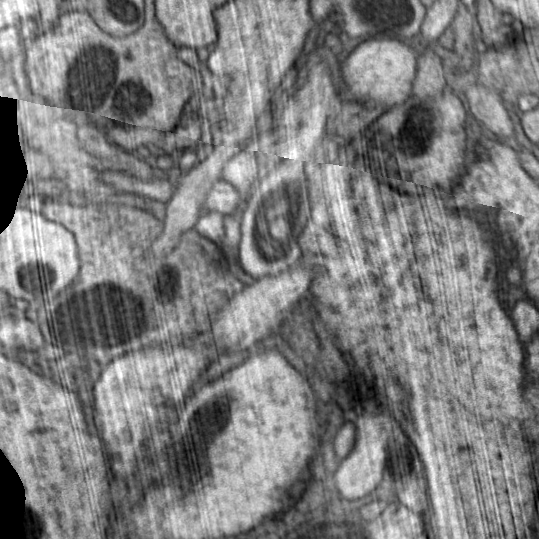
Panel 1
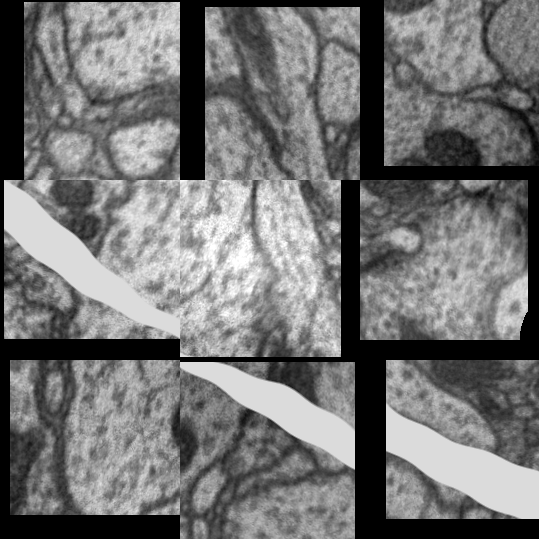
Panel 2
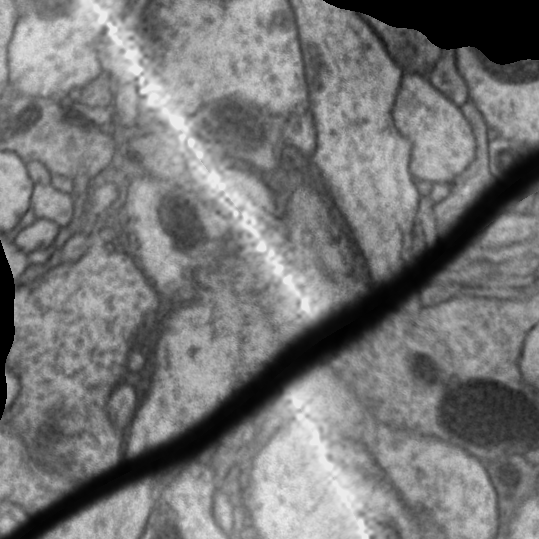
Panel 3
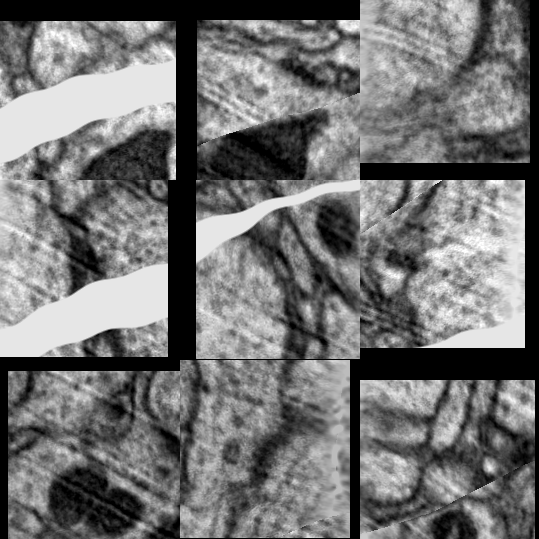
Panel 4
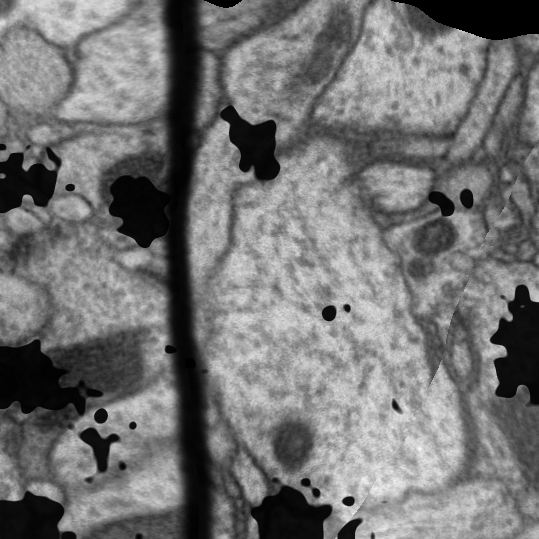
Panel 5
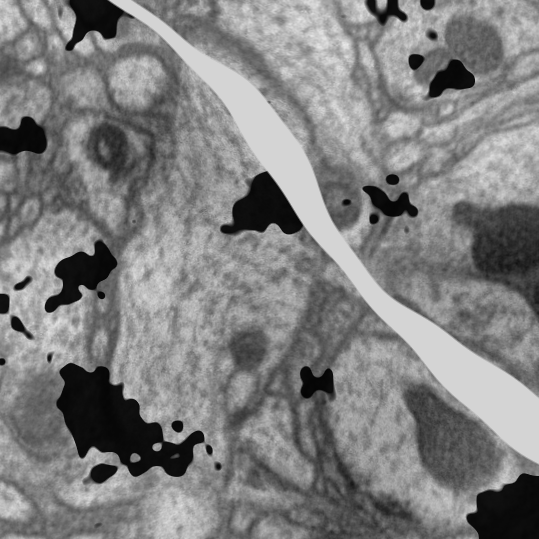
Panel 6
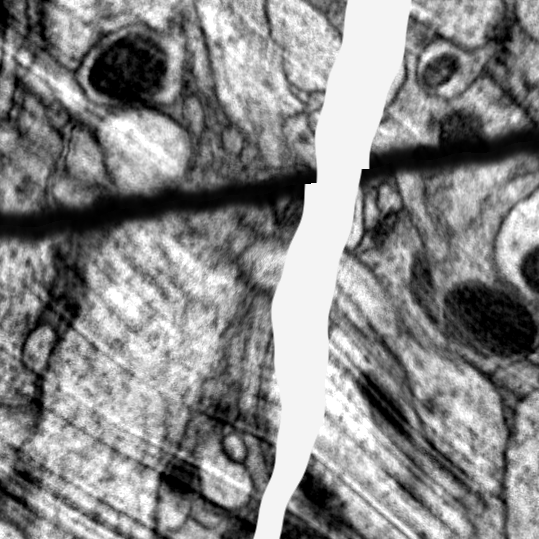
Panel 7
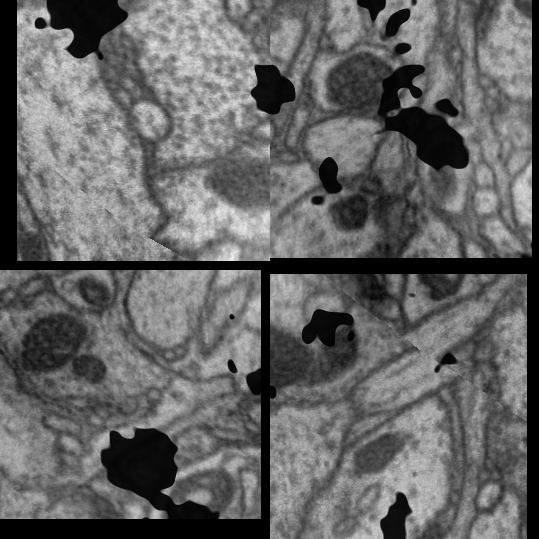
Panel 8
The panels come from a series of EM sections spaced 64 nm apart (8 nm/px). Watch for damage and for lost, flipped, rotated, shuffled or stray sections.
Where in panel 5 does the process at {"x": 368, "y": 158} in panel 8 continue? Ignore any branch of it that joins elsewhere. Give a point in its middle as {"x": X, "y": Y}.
{"x": 397, "y": 187}

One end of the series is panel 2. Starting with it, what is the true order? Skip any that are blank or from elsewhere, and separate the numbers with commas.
2, 5, 4, 6, 3, 1, 7, 8

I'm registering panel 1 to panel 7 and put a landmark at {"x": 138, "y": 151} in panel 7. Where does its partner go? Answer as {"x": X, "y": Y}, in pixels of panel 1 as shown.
{"x": 383, "y": 77}

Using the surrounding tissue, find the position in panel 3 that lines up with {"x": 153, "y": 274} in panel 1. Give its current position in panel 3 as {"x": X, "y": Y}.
{"x": 436, "y": 366}

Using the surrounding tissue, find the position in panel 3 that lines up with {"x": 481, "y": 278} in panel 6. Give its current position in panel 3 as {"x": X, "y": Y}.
{"x": 442, "y": 439}

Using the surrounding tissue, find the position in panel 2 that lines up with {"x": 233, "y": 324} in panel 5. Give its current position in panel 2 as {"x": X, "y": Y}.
{"x": 235, "y": 319}

